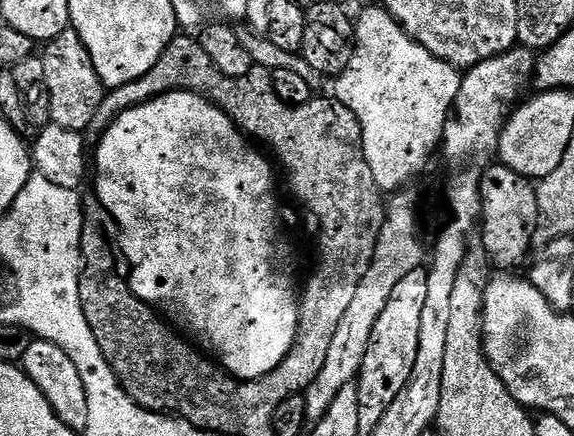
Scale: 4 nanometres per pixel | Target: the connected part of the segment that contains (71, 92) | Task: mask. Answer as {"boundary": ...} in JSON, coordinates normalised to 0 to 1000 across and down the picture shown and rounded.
{"boundary":[[[122,67],[84,92],[77,108],[75,158],[82,165],[82,204],[89,213],[91,280],[110,296],[153,303],[159,268],[166,268],[172,241],[183,229],[186,202],[159,140],[159,122],[152,122],[152,103],[145,103],[134,71]]]}

